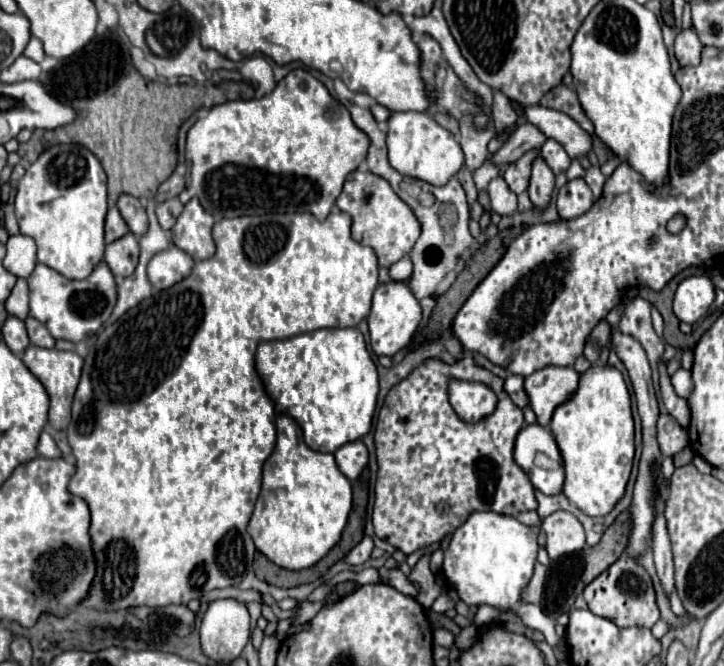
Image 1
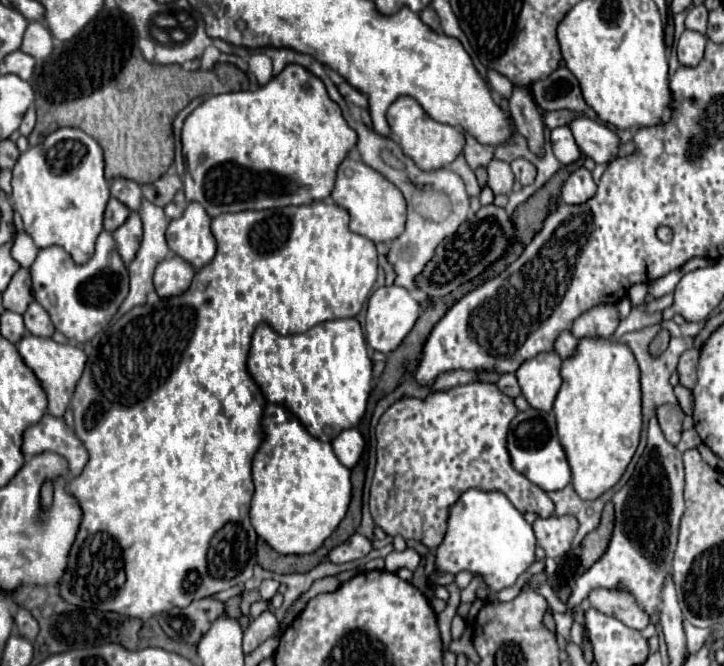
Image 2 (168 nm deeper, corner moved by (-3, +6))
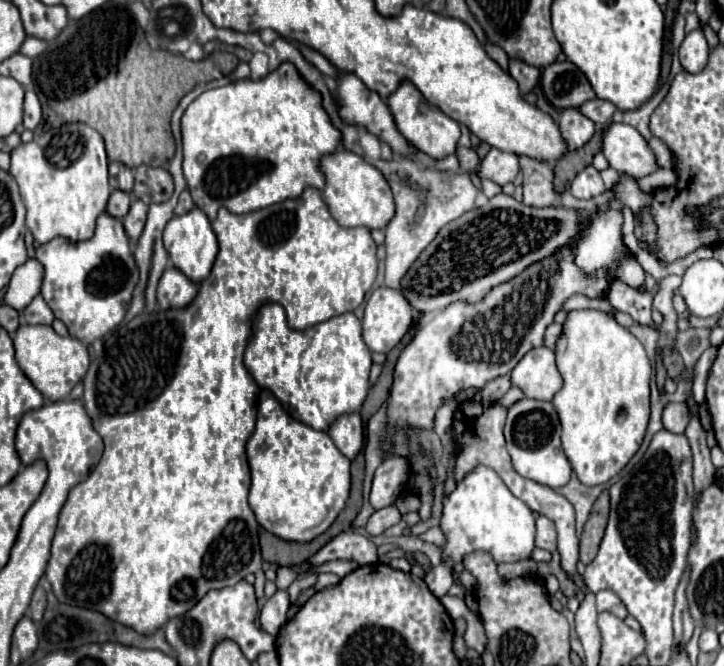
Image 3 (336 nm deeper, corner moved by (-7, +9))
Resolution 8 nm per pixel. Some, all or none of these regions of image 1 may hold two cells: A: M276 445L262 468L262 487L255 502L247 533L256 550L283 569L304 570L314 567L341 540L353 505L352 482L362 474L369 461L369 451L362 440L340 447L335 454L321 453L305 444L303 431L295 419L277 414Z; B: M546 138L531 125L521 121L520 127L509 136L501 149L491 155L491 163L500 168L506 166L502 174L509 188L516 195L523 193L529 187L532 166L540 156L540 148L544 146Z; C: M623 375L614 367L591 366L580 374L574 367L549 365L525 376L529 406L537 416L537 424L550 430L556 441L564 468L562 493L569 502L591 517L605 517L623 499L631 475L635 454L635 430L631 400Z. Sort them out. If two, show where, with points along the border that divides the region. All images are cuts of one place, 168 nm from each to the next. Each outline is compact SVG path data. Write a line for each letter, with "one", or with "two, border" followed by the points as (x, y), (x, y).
A: two, border (334, 454), (339, 470), (351, 482)
B: two, border (539, 148), (527, 150), (506, 166)
C: two, border (581, 374), (574, 393), (552, 413), (547, 425), (548, 427)

